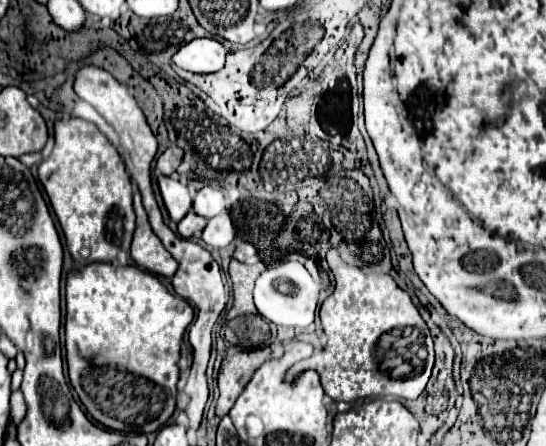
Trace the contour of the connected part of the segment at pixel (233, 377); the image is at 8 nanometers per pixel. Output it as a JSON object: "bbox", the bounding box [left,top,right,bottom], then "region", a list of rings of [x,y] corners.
{"bbox":[215,346,275,418],"region":[[[267,346],[267,348],[253,350],[253,352],[239,352],[239,354],[223,358],[219,376],[217,376],[219,400],[217,400],[215,412],[219,418],[223,418],[231,410],[237,396],[245,388],[245,382],[249,382],[253,370],[257,370],[257,366],[261,366],[265,360],[273,356],[275,356],[273,348]]]}

